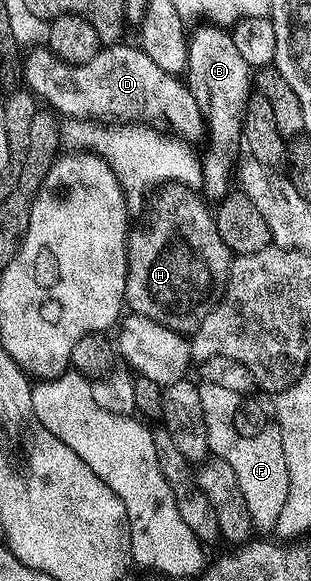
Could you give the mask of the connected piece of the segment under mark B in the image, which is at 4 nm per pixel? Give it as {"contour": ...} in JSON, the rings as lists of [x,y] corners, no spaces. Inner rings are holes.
{"contour":[[[201,26],[191,31],[188,39],[188,68],[186,85],[189,92],[198,100],[198,108],[204,117],[204,129],[208,147],[202,150],[202,194],[208,200],[221,200],[227,197],[234,186],[234,171],[242,154],[242,120],[246,104],[254,93],[254,74],[242,60],[238,47],[234,44],[227,29]]]}

